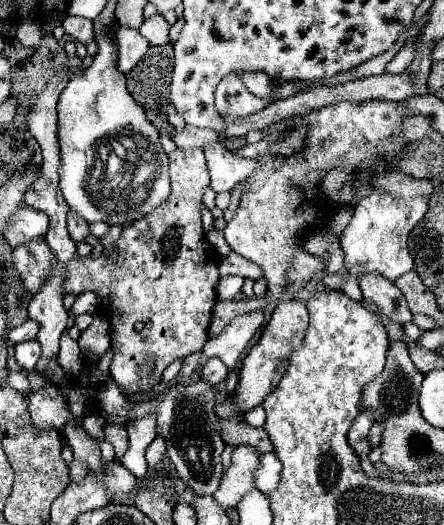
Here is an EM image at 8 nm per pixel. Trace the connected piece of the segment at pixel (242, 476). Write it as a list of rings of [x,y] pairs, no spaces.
[[[251,445],[235,447],[229,471],[223,475],[219,489],[215,491],[215,499],[223,509],[235,507],[243,495],[247,495],[255,487],[255,471],[261,467],[259,451]]]

